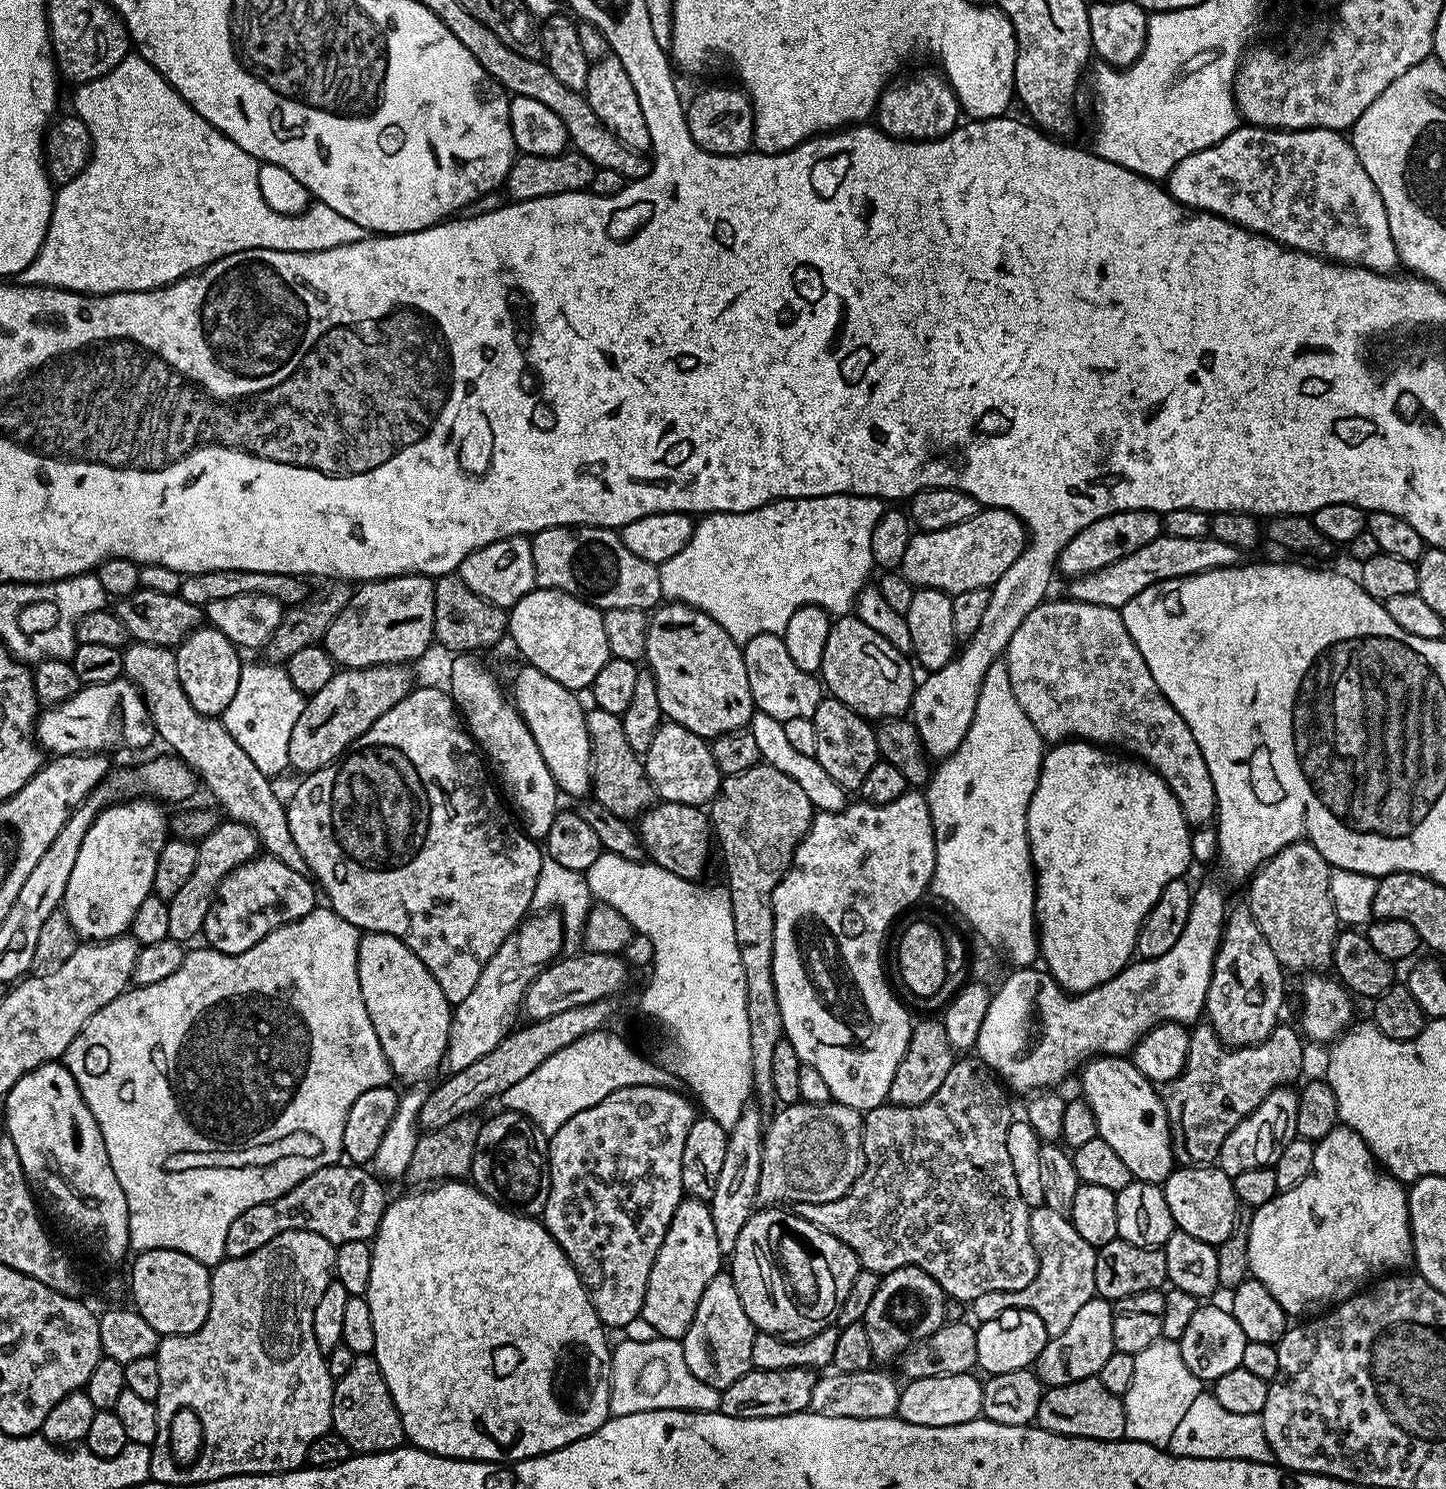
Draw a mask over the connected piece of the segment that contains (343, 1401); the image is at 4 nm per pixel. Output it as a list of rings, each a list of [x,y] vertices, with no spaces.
[[[375,1355],[358,1356],[347,1374],[342,1374],[342,1378],[335,1381],[332,1389],[332,1428],[346,1438],[356,1454],[389,1452],[405,1443],[400,1415]]]

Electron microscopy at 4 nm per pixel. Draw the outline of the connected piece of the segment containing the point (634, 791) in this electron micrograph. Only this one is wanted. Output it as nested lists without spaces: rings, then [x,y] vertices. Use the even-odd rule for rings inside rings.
[[[593,707],[586,715],[586,730],[592,747],[591,795],[602,806],[607,806],[618,818],[635,821],[657,803],[656,787],[644,769],[641,753],[626,742],[626,730],[622,730],[621,717]]]

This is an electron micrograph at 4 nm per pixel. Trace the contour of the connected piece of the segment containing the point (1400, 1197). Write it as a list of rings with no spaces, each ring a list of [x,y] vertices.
[[[1343,1126],[1334,1127],[1330,1130],[1330,1134],[1326,1134],[1326,1138],[1315,1141],[1315,1146],[1312,1173],[1306,1178],[1302,1178],[1302,1182],[1298,1182],[1296,1188],[1291,1188],[1285,1192],[1278,1191],[1272,1200],[1257,1207],[1251,1213],[1253,1214],[1252,1221],[1247,1221],[1246,1224],[1248,1241],[1250,1242],[1250,1266],[1248,1271],[1255,1279],[1262,1282],[1262,1286],[1266,1286],[1266,1290],[1270,1290],[1270,1294],[1274,1294],[1278,1306],[1282,1306],[1285,1314],[1292,1318],[1295,1318],[1295,1316],[1300,1316],[1296,1318],[1312,1318],[1317,1314],[1323,1314],[1335,1308],[1341,1300],[1350,1299],[1357,1292],[1369,1287],[1377,1278],[1403,1269],[1400,1267],[1407,1260],[1409,1263],[1414,1256],[1412,1234],[1408,1231],[1408,1194],[1405,1185],[1393,1178],[1390,1173],[1378,1167],[1376,1157],[1366,1146],[1366,1142],[1354,1130]]]

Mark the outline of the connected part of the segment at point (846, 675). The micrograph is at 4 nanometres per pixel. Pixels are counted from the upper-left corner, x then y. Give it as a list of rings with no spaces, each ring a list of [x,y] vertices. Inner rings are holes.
[[[844,614],[833,623],[826,638],[819,675],[823,687],[850,706],[850,710],[869,721],[879,722],[894,716],[904,716],[911,709],[912,693],[916,691],[918,683],[917,677],[912,677],[912,668],[913,661],[905,653],[890,646],[882,634],[870,630],[870,626],[866,626],[866,622],[854,614]]]

